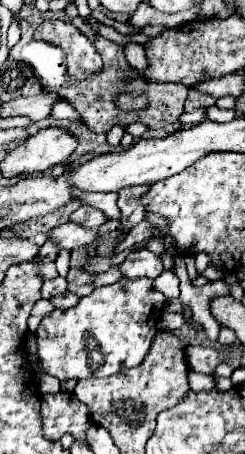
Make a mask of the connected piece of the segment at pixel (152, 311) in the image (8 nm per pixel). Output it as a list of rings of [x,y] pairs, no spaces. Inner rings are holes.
[[[121,277],[113,285],[95,289],[73,309],[55,309],[37,329],[37,357],[45,373],[59,381],[81,381],[83,377],[109,377],[119,373],[119,369],[139,365],[151,349],[151,341],[157,333],[157,317],[165,309],[165,301],[167,299],[153,289],[151,279]]]

